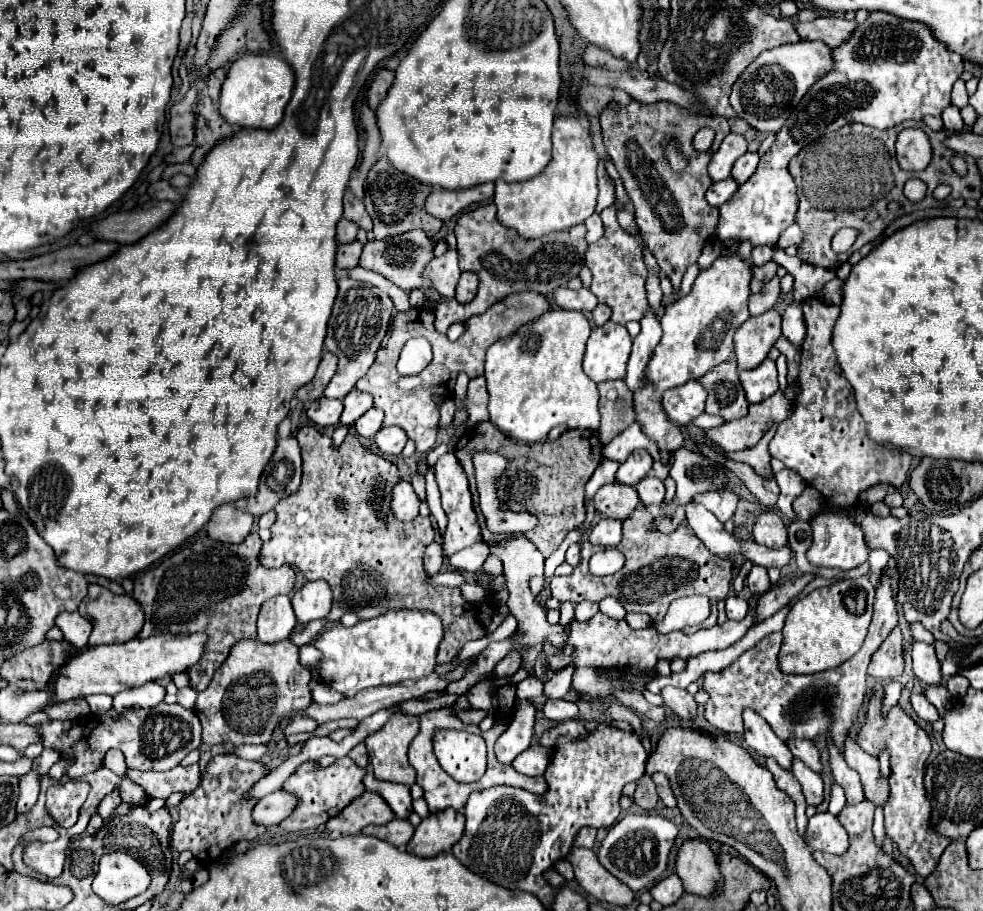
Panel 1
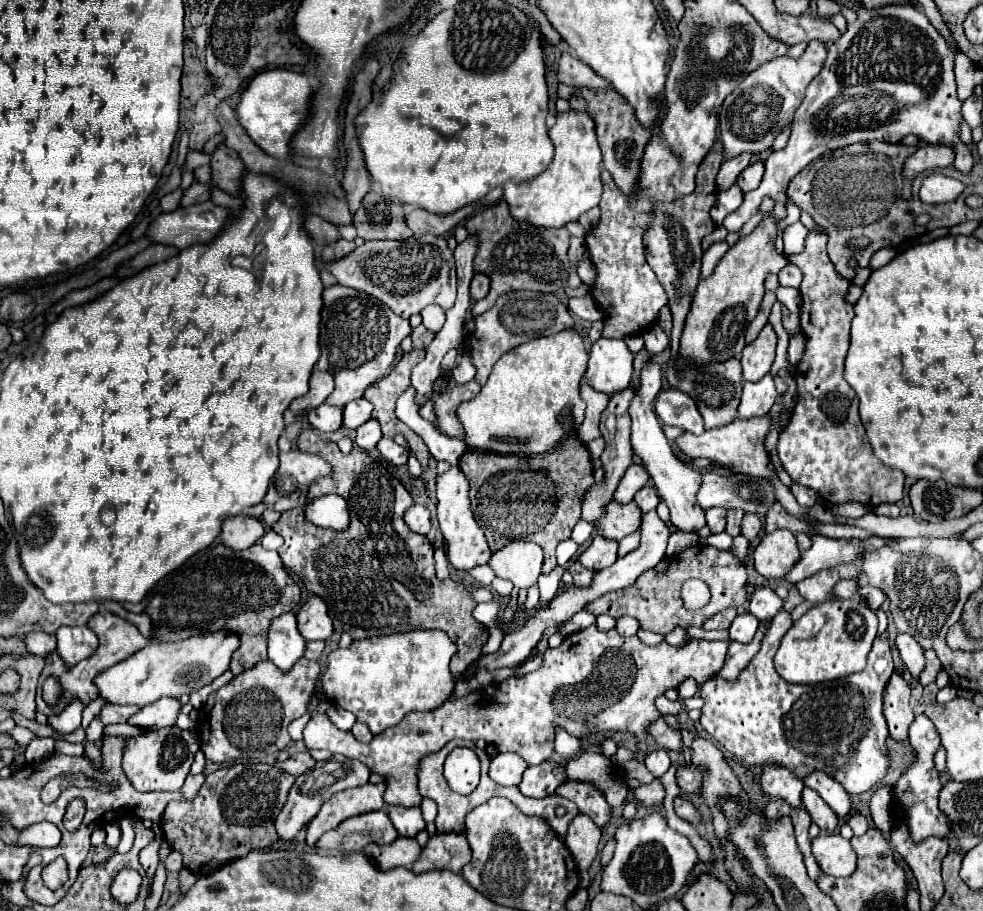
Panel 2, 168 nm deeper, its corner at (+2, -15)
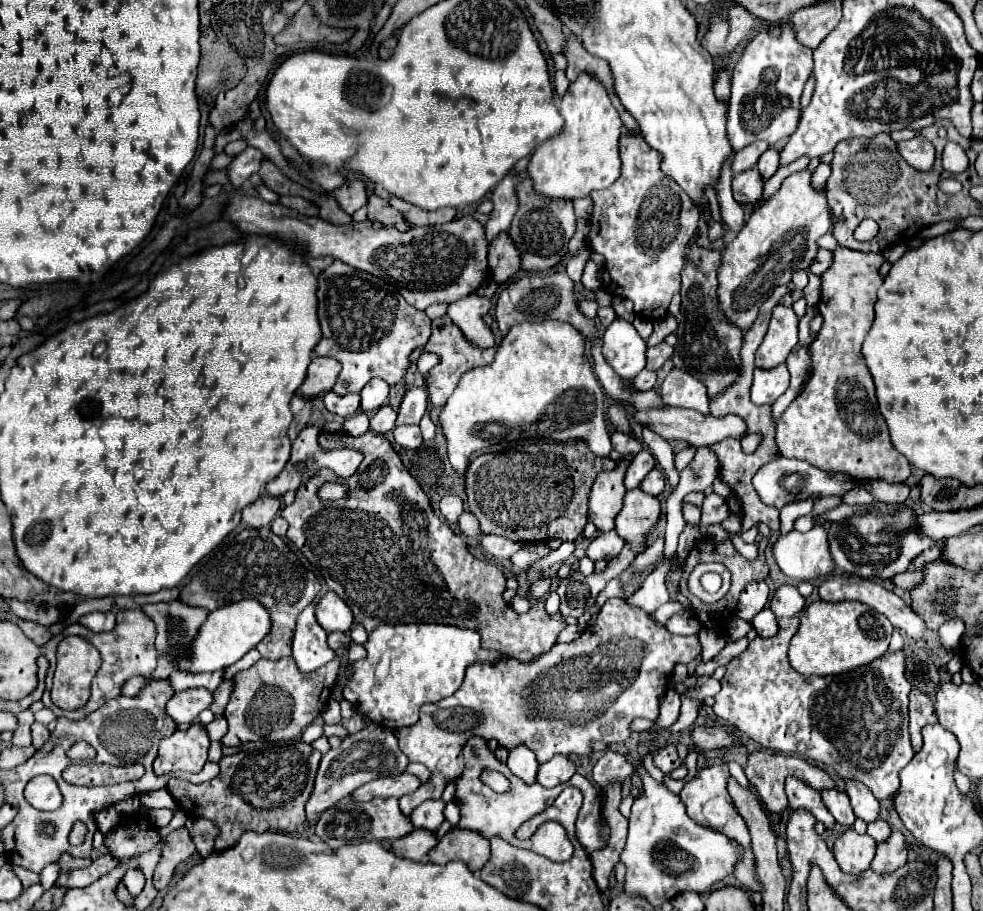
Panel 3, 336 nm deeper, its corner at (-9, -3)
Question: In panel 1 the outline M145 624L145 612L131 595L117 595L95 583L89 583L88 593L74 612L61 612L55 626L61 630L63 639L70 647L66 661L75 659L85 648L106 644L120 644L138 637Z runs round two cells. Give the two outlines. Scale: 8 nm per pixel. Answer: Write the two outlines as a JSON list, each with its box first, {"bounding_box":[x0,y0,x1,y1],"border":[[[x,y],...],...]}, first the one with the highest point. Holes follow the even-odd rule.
[{"bounding_box":[77,583,145,648],"border":[[[89,583],[88,593],[79,604],[77,612],[92,622],[93,629],[86,648],[95,648],[106,644],[120,644],[138,637],[145,624],[145,612],[131,595],[117,595],[95,583]]]},{"bounding_box":[55,612,93,661],"border":[[[61,612],[55,619],[55,626],[61,630],[63,639],[70,647],[66,661],[75,659],[87,647],[93,629],[92,622],[79,612]]]}]

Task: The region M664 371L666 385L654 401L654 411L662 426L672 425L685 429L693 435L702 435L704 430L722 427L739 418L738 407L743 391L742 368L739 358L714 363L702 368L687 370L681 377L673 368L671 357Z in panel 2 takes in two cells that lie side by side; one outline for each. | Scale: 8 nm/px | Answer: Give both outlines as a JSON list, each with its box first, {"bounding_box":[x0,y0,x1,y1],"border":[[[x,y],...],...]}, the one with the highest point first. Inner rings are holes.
[{"bounding_box":[664,357,744,430],"border":[[[671,357],[667,362],[667,370],[664,371],[666,385],[676,387],[694,399],[702,414],[705,430],[728,425],[739,418],[738,407],[744,380],[738,357],[726,360],[725,363],[714,363],[702,368],[687,370],[681,377],[677,376],[677,371],[673,368],[673,358]]]},{"bounding_box":[654,386,704,435],"border":[[[664,386],[654,401],[654,411],[662,426],[672,425],[693,435],[702,435],[704,420],[694,399],[673,386]]]}]

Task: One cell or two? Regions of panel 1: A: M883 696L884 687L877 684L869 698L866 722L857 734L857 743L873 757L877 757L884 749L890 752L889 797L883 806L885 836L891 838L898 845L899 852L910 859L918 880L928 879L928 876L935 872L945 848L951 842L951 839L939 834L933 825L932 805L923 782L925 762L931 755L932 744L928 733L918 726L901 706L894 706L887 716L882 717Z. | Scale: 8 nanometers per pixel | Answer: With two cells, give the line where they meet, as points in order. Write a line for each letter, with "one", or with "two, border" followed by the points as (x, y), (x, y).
A: one

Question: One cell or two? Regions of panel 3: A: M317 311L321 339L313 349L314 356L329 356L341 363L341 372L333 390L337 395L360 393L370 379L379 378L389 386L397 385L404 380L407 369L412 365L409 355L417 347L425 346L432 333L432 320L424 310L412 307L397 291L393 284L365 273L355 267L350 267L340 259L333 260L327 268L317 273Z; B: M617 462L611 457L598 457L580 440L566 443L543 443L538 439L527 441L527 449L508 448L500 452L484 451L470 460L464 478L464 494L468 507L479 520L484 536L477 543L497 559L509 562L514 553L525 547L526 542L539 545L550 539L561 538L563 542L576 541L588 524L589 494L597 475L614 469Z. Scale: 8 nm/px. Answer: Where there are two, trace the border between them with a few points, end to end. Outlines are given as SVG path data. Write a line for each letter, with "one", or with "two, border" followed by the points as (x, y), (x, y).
A: one
B: two, border (484, 534), (503, 535), (513, 540), (521, 540), (524, 543)

